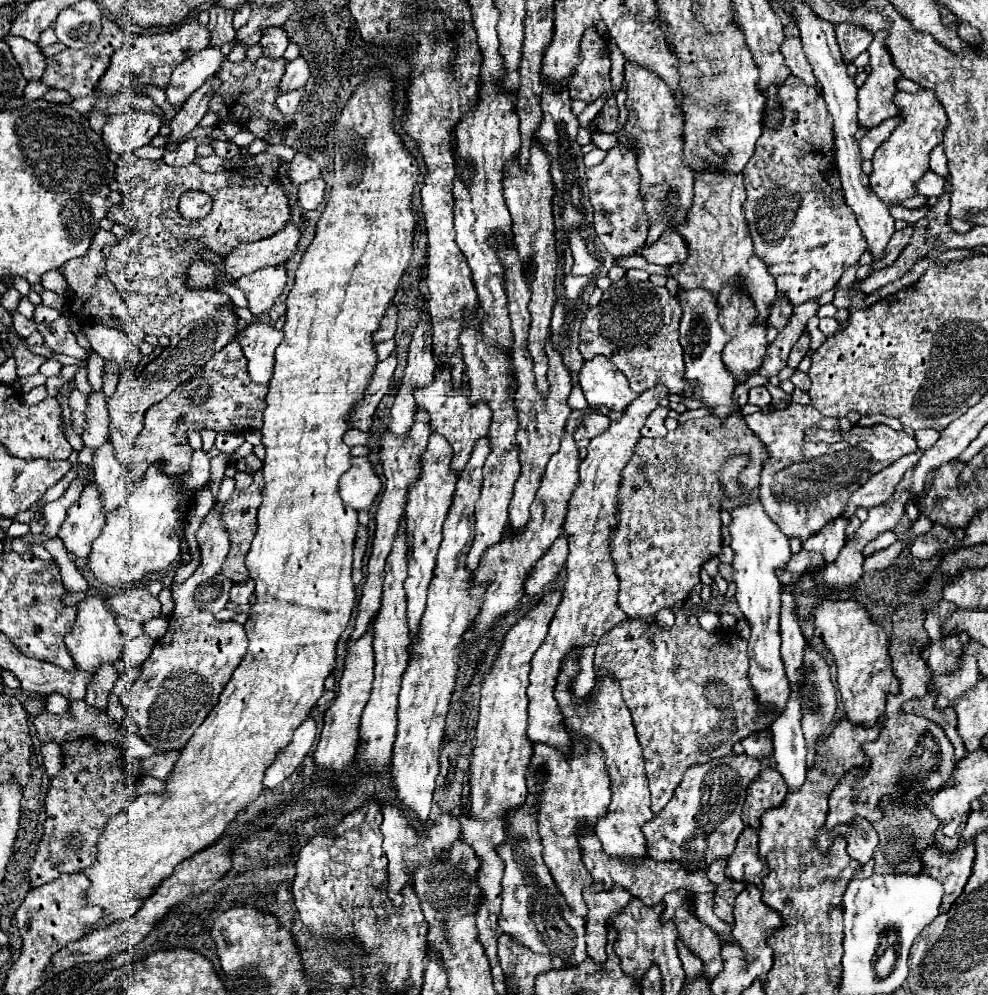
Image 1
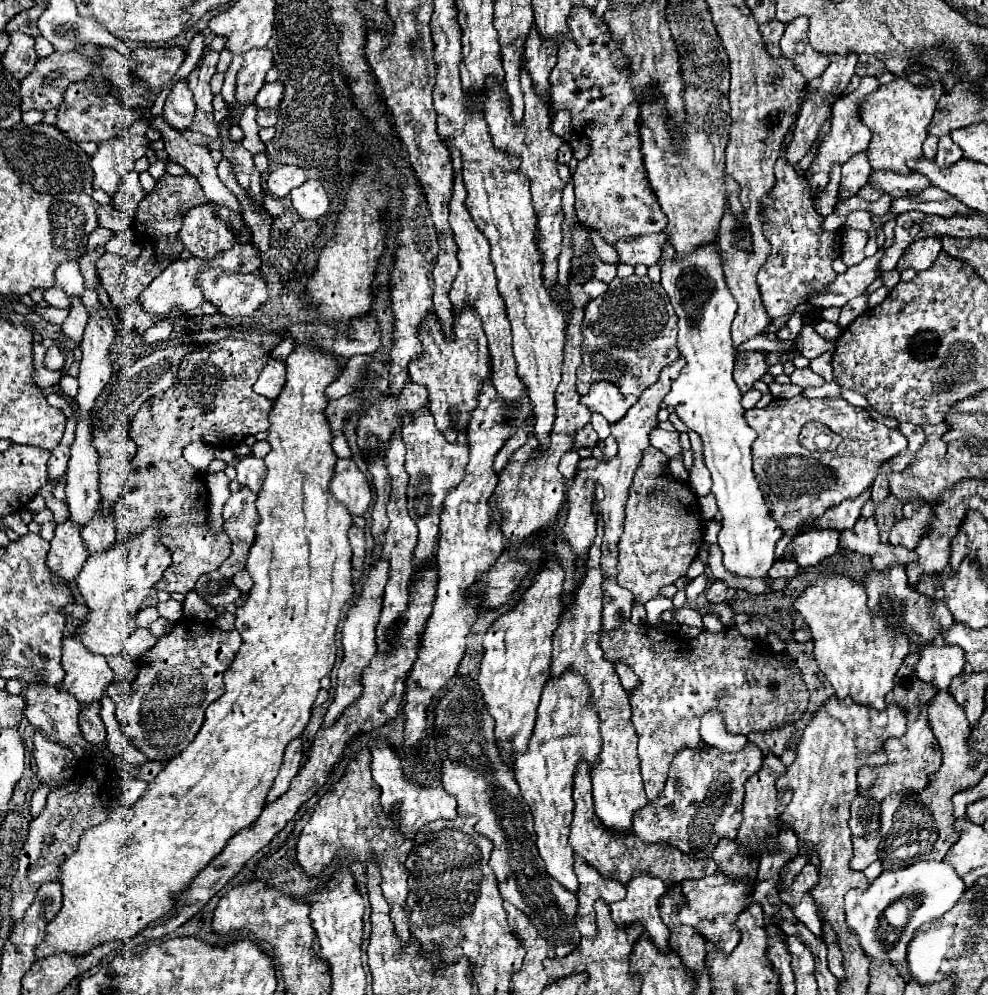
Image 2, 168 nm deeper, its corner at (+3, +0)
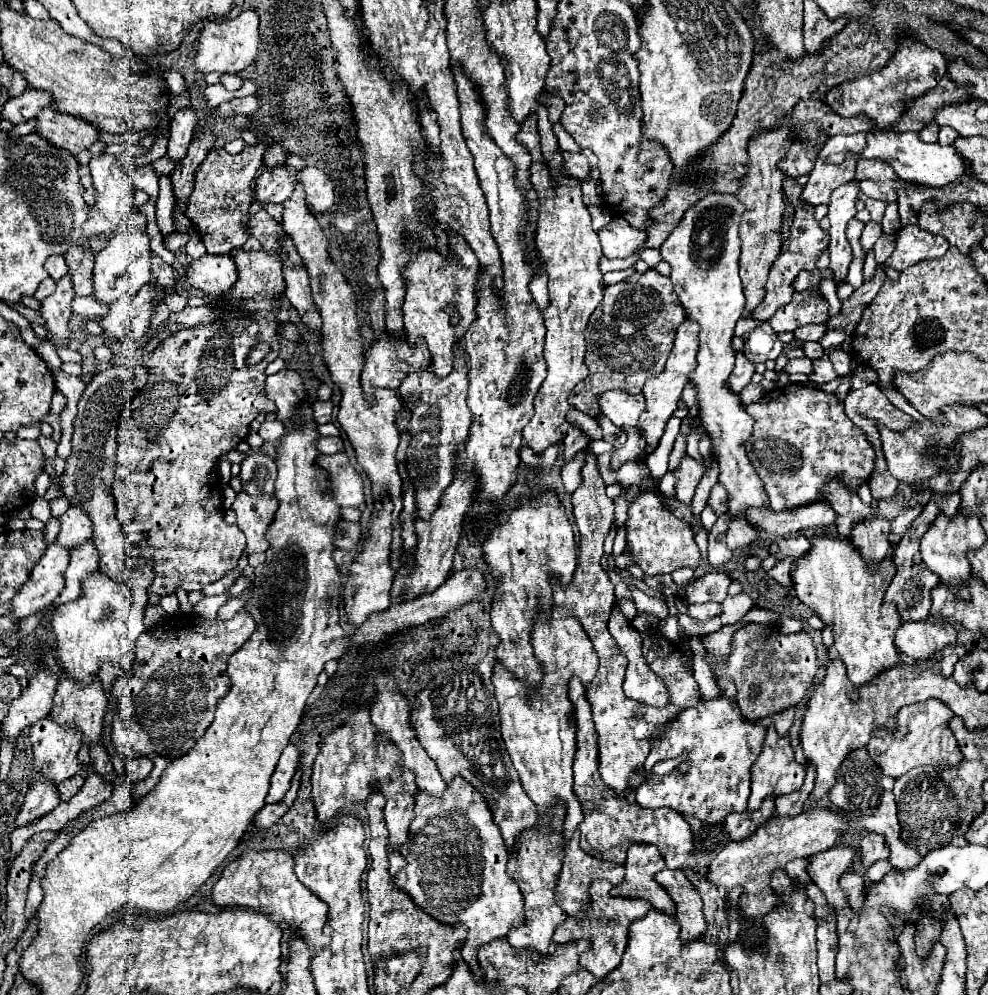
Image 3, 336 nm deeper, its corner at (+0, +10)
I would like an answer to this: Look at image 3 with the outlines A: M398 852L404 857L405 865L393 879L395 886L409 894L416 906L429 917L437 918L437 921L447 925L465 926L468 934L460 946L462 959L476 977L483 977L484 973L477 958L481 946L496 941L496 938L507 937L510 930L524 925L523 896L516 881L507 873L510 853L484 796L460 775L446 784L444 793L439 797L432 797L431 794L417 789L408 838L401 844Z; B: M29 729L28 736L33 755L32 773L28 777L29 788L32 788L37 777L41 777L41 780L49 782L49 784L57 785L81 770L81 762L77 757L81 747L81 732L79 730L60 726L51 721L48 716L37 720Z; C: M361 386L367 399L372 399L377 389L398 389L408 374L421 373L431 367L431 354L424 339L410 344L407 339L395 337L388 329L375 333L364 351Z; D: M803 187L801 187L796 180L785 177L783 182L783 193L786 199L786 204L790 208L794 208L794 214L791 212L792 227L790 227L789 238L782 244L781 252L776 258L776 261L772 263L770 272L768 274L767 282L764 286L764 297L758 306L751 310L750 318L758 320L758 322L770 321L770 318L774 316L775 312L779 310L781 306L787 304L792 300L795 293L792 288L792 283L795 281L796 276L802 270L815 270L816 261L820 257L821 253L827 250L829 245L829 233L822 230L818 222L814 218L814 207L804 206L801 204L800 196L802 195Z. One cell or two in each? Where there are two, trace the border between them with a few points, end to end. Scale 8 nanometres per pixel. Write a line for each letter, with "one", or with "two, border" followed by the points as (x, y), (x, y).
A: one
B: one
C: one
D: one

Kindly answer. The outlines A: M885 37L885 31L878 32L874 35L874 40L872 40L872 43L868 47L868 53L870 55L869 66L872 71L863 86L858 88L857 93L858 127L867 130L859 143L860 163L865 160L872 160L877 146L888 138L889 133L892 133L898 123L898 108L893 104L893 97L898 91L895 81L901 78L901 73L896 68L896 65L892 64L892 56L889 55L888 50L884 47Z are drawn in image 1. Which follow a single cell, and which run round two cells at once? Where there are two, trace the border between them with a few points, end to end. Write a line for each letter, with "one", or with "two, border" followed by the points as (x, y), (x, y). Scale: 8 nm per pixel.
A: two, border (896, 116), (893, 115), (878, 126), (867, 130)

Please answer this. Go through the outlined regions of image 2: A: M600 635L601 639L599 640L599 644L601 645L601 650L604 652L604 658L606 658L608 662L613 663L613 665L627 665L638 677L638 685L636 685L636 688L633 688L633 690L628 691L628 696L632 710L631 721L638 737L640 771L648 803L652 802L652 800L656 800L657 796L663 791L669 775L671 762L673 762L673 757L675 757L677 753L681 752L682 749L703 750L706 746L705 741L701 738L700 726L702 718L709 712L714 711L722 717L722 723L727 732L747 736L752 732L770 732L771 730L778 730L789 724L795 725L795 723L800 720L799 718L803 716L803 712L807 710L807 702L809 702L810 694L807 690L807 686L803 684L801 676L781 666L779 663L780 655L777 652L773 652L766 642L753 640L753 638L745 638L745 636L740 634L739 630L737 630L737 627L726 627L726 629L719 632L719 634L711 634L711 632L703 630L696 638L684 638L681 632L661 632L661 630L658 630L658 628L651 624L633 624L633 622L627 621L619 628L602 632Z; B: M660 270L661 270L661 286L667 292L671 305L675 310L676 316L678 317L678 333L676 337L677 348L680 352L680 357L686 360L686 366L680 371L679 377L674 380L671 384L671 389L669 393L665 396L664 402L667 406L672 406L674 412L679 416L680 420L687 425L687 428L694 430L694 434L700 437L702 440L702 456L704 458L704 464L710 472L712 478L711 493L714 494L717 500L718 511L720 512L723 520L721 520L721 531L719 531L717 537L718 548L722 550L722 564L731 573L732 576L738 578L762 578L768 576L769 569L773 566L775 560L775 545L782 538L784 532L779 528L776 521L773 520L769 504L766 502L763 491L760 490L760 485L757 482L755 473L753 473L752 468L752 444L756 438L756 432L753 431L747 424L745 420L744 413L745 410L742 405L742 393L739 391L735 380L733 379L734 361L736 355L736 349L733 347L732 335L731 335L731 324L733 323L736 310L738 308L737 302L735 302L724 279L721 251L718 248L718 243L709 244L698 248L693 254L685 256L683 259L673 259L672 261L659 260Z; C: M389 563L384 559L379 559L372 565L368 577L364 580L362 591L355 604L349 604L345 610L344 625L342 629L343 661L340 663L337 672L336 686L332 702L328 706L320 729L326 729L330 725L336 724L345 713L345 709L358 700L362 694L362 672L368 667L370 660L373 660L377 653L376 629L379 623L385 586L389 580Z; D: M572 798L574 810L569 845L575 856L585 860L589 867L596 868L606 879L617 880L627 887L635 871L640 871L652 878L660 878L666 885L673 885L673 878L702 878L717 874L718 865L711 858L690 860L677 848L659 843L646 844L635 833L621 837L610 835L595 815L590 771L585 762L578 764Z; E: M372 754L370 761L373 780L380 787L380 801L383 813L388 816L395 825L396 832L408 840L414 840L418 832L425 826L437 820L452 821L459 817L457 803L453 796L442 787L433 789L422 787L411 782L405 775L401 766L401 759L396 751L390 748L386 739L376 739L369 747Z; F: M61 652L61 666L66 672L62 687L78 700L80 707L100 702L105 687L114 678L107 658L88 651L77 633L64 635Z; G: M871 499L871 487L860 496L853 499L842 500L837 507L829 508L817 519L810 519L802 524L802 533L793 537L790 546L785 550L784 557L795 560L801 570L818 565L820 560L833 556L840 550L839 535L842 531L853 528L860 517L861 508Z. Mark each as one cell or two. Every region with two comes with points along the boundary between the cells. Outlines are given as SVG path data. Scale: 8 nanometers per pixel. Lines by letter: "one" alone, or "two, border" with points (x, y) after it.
A: one
B: one
C: one
D: one
E: one
F: one
G: two, border (802, 531), (818, 527), (831, 528), (840, 532)

